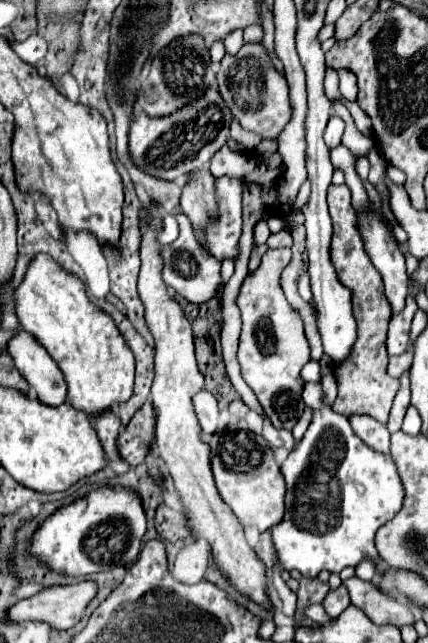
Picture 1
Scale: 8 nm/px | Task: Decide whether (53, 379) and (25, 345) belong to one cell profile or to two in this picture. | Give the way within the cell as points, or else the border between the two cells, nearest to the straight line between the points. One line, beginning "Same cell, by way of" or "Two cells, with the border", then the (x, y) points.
Same cell, by way of (28, 362)

